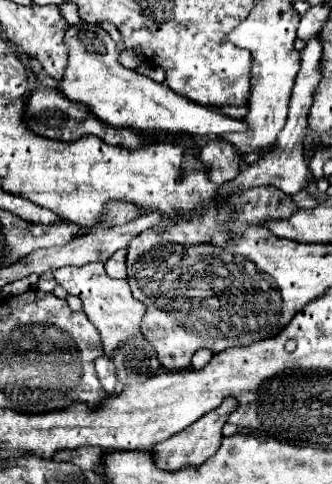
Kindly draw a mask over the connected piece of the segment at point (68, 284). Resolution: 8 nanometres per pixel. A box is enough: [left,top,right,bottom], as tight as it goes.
[54,262,146,356]

